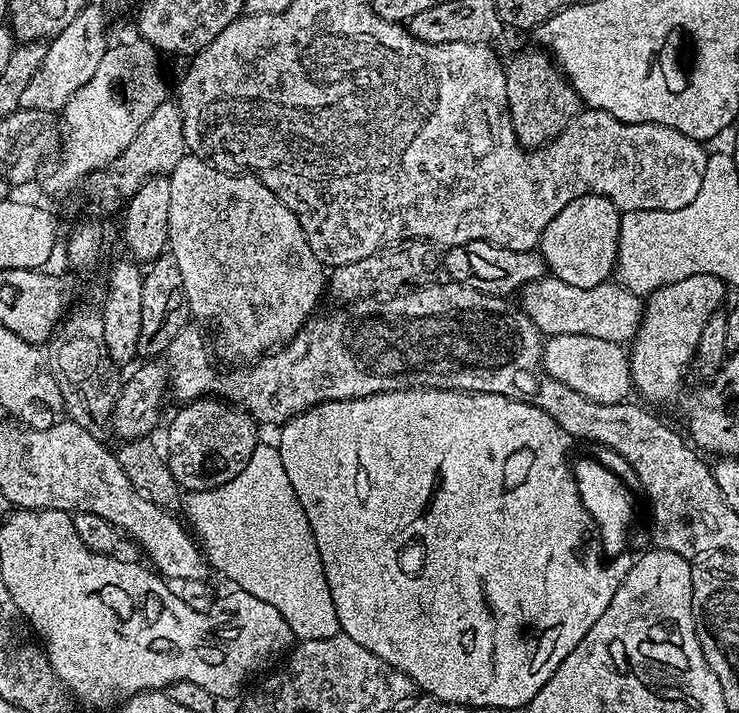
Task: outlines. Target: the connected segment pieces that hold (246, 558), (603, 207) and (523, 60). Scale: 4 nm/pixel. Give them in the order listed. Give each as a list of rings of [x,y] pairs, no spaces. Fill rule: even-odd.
[[[257,443],[246,468],[232,481],[217,489],[187,493],[183,500],[184,512],[188,515],[187,527],[194,533],[209,565],[232,583],[229,585],[246,594],[254,594],[254,598],[262,598],[262,602],[270,602],[270,606],[286,618],[297,641],[333,638],[340,632],[322,558],[310,522],[298,502],[298,494],[294,494],[294,486],[290,486],[290,478],[286,478],[279,447]]]
[[[607,196],[574,198],[548,223],[540,236],[538,251],[544,257],[547,271],[570,286],[598,286],[613,275],[620,241],[622,213]]]
[[[547,51],[544,52],[520,52],[512,61],[507,61],[504,81],[506,82],[506,94],[508,95],[508,113],[512,119],[512,129],[516,135],[516,141],[523,148],[539,150],[549,144],[554,138],[560,136],[570,122],[582,110],[582,101],[578,93],[572,89],[563,72],[554,63],[553,57]]]

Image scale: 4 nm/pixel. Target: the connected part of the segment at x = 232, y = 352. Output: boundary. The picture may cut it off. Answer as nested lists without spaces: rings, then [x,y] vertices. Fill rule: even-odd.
[[[186,154],[178,166],[168,176],[170,182],[170,218],[168,219],[167,251],[178,262],[178,270],[182,273],[182,295],[189,313],[201,321],[212,323],[211,335],[214,337],[214,352],[224,360],[244,360],[240,362],[255,362],[261,356],[285,345],[298,334],[298,330],[317,311],[316,303],[326,292],[326,268],[320,259],[310,250],[310,242],[306,242],[306,234],[292,211],[277,198],[255,174],[240,174],[231,176],[228,172],[219,172],[215,163],[202,160],[198,156]]]

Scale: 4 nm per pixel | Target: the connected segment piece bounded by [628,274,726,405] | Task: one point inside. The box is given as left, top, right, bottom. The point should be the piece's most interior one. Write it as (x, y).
(665, 343)

